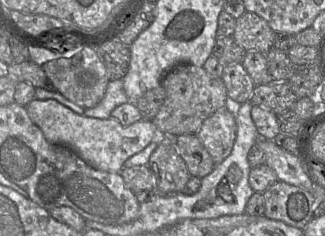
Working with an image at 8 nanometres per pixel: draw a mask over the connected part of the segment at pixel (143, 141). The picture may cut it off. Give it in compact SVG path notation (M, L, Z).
M34 98L24 108L47 141L69 148L97 170L120 172L128 158L142 151L160 136L150 120L142 118L129 126L124 126L113 117L99 119L77 114L54 99Z

